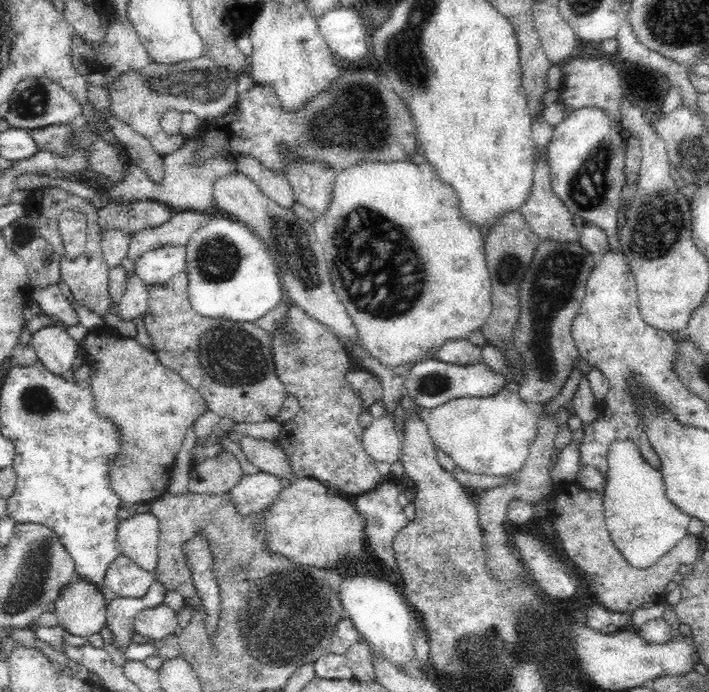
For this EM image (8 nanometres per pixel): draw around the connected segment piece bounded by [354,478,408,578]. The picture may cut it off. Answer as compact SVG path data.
M386 478L374 490L358 494L354 498L354 506L356 506L358 514L366 522L364 532L366 532L366 542L370 546L370 552L378 560L378 564L384 564L384 566L390 568L390 576L394 576L394 578L398 578L398 568L396 568L396 558L394 558L394 546L392 546L392 542L394 542L396 534L400 534L400 530L408 524L408 520L404 516L404 508L400 508L400 504L398 504L398 496L400 494L404 494L404 486L396 484L396 480Z

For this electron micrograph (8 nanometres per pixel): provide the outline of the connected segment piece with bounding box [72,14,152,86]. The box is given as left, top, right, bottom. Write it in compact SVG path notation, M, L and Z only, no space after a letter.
M112 14L112 26L108 28L106 42L102 46L92 48L86 40L82 40L78 34L74 34L74 38L72 38L72 60L74 60L76 70L82 76L86 76L88 82L94 82L98 86L112 84L128 68L142 70L144 66L148 66L152 62L146 46L140 42L140 36L136 34L136 30L132 28L130 22L122 22L120 14Z

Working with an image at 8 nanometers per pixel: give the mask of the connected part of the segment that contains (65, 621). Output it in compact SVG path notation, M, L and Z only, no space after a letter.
M84 580L70 582L56 598L58 628L72 638L90 638L108 624L108 608L102 592Z

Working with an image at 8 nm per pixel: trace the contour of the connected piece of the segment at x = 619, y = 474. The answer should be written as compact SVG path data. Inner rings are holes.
M612 442L608 464L610 474L604 490L604 514L612 544L632 568L648 570L676 548L686 534L690 534L688 526L692 518L670 502L664 474L646 464L636 442Z

